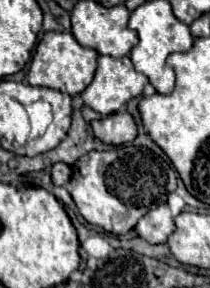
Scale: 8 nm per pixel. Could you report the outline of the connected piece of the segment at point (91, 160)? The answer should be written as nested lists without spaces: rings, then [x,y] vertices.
[[[122,145],[112,151],[90,151],[72,165],[72,179],[66,185],[80,215],[114,235],[126,235],[138,219],[176,189],[176,171],[148,147]]]

